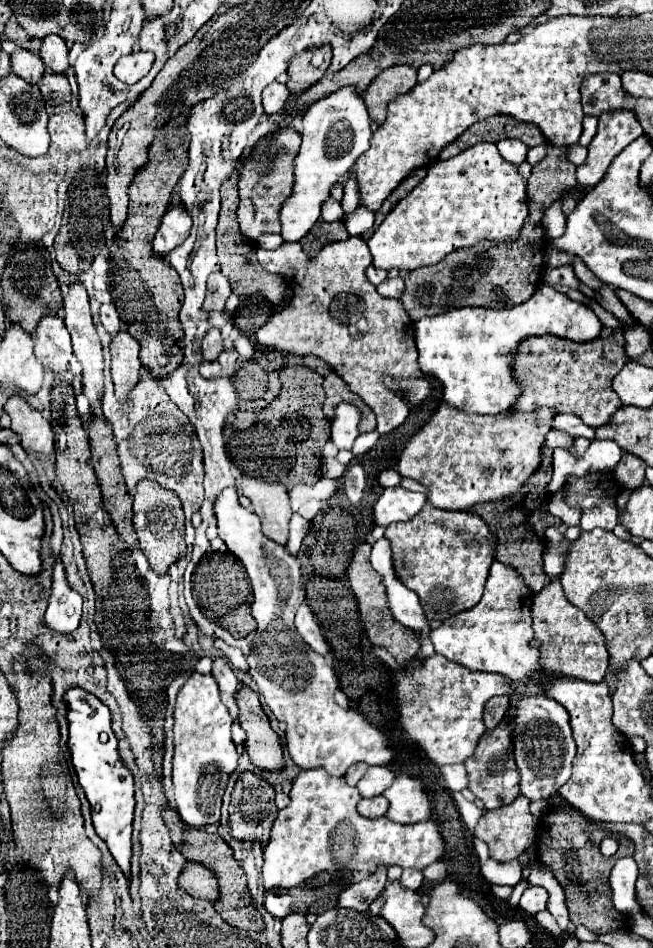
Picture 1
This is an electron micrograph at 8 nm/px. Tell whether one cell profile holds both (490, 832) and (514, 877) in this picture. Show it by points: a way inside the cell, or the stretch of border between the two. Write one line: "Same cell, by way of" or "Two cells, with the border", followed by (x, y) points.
Two cells, with the border (473, 831), (480, 841), (484, 841), (488, 845), (491, 858), (501, 862), (518, 858)

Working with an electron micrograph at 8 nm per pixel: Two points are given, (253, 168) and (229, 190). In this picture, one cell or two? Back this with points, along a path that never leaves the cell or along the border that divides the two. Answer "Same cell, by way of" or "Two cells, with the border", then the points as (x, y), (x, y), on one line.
Two cells, with the border (245, 157), (245, 163), (237, 182), (239, 203), (236, 209), (236, 217), (241, 231), (240, 235), (244, 239), (256, 242)

